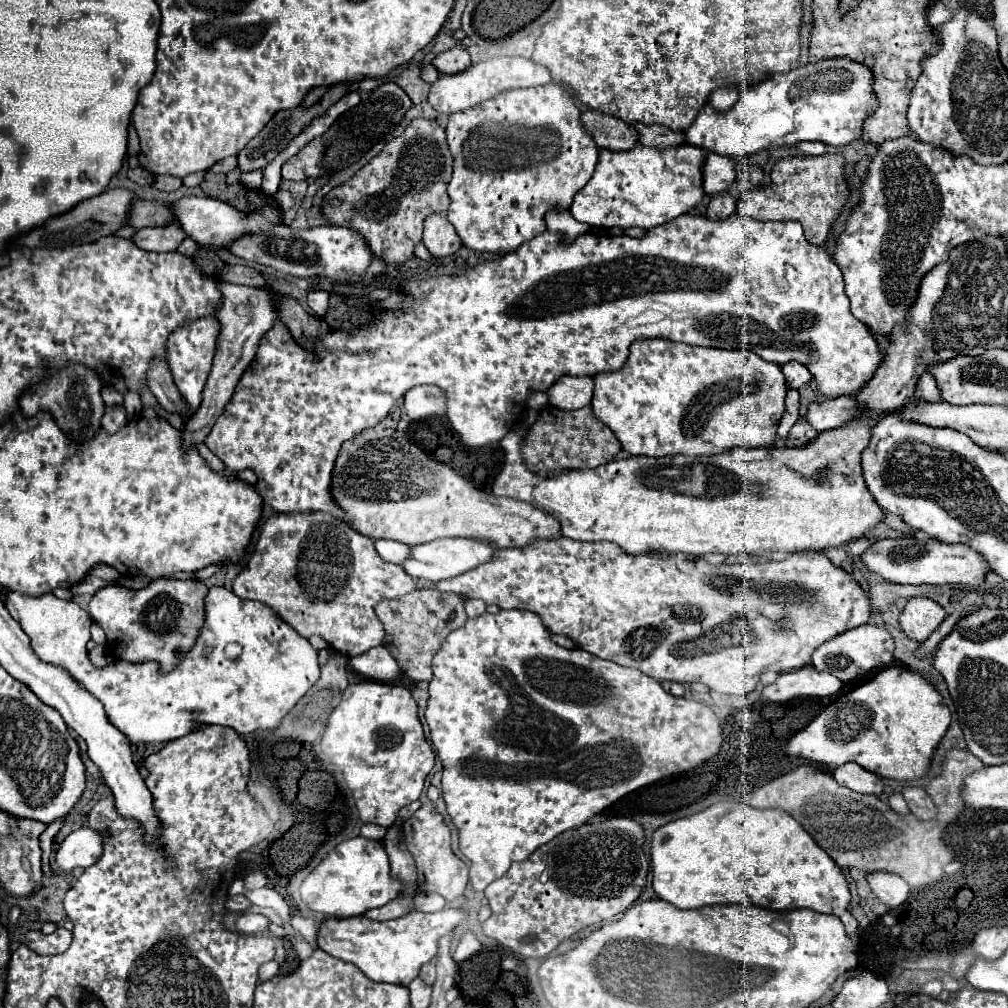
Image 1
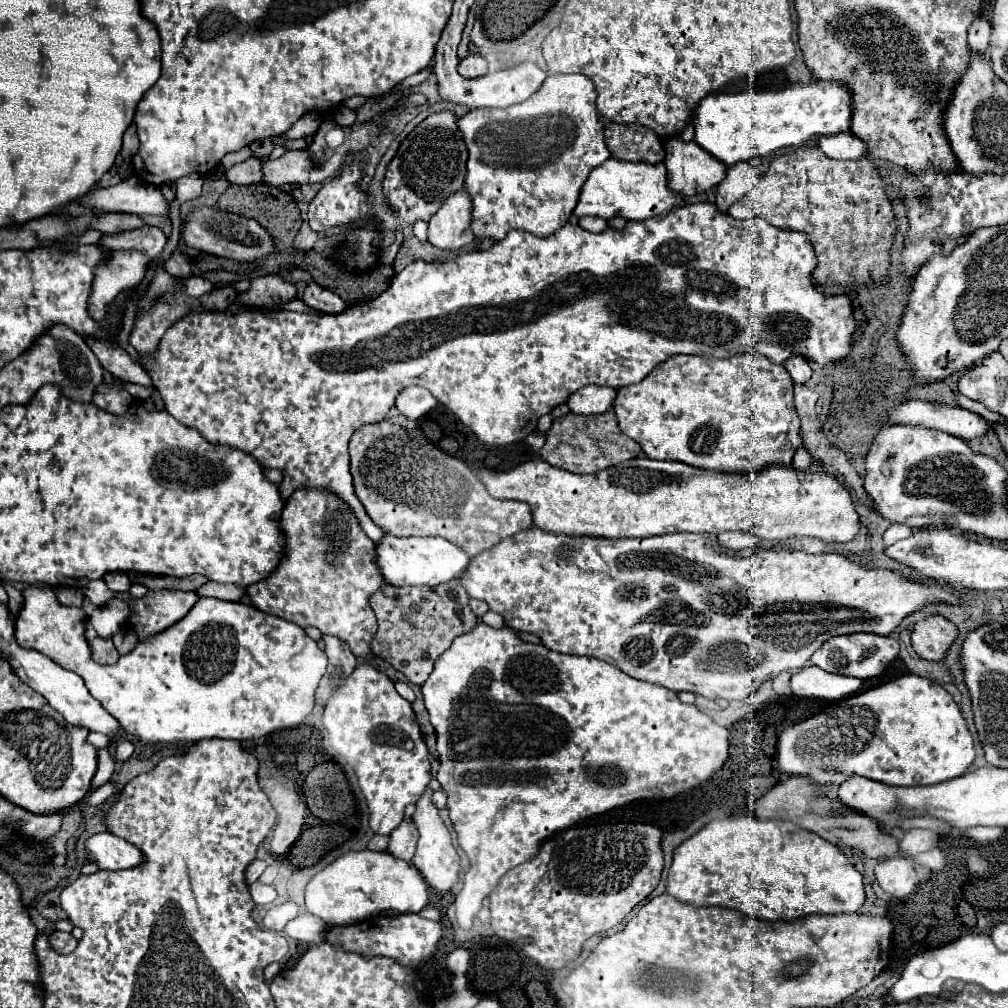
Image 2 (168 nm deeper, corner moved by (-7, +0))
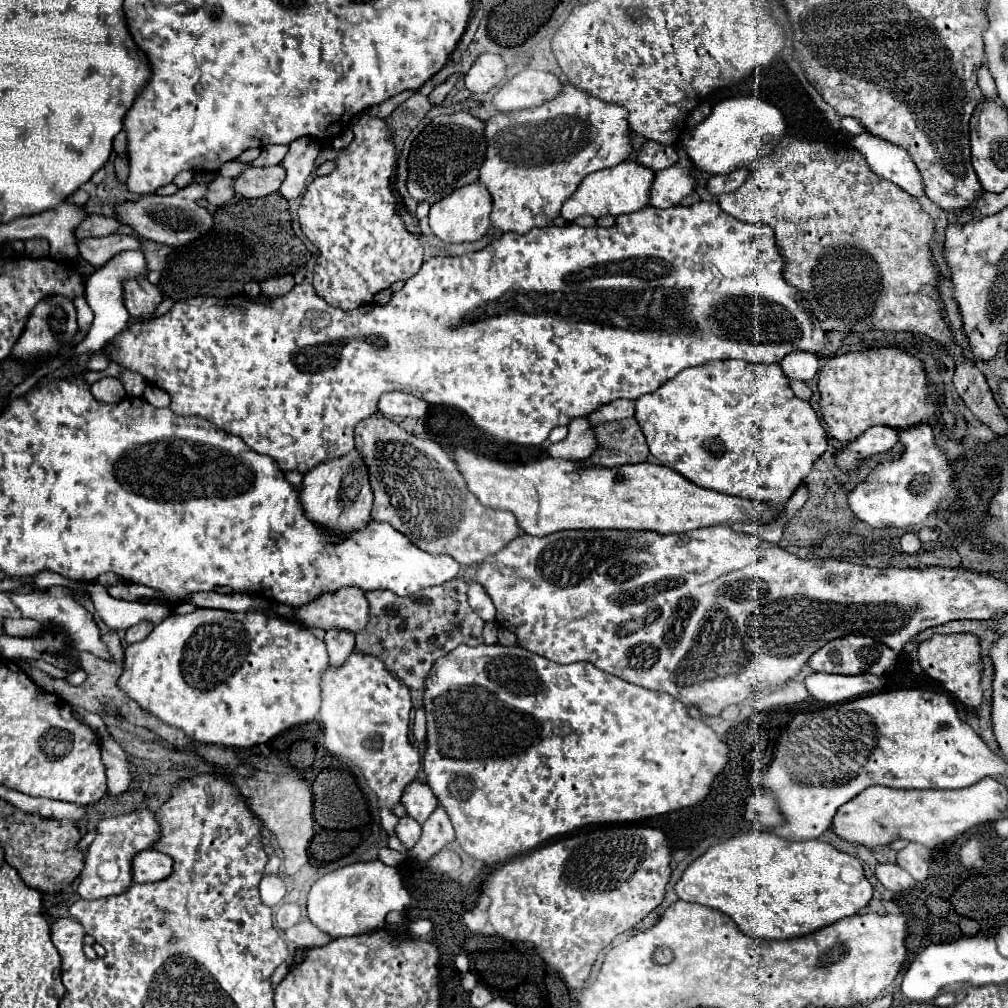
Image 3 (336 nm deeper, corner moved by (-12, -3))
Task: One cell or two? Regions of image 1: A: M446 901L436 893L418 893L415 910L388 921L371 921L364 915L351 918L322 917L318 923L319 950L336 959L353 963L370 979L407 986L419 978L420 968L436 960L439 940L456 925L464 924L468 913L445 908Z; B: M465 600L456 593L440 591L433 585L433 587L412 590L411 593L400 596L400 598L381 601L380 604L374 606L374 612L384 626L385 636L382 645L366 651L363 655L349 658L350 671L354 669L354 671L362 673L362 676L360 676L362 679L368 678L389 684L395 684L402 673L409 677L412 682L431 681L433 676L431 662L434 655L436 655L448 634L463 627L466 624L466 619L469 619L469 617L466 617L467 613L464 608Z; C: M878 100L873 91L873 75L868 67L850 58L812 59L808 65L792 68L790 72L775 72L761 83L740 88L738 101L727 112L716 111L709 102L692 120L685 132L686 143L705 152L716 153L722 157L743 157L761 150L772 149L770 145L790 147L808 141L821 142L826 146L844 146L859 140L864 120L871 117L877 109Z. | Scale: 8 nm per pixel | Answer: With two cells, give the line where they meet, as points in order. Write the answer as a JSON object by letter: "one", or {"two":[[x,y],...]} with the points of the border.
{"A":{"two":[[445,908],[434,912],[415,910]]},"B":{"two":[[382,644],[397,662],[402,672]]},"C":"one"}

